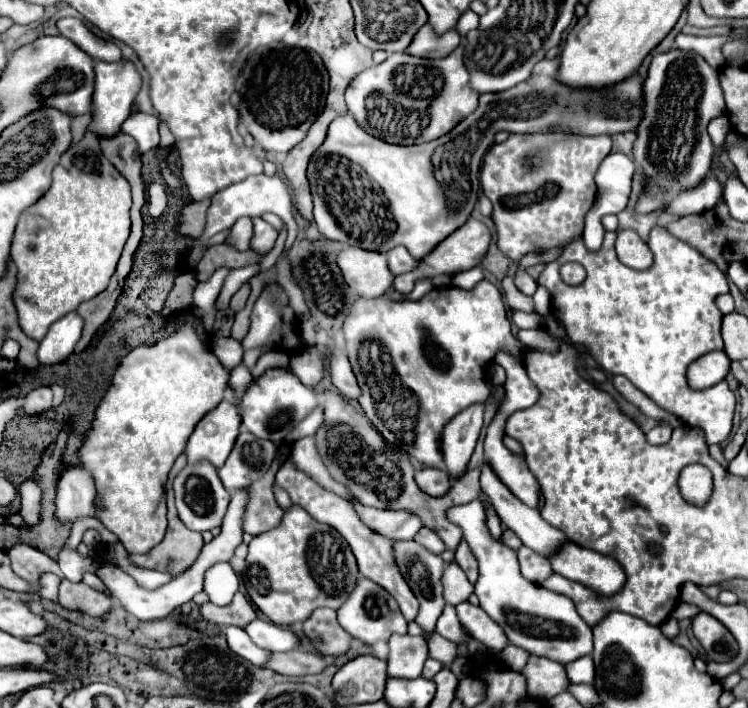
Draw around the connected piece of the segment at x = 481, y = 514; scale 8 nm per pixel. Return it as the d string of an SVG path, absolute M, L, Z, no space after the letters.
M469 502L465 506L455 506L449 510L447 518L461 526L463 538L469 542L477 562L479 562L479 580L475 582L475 594L481 602L481 608L503 626L511 644L521 646L533 654L547 656L555 662L567 664L581 656L593 654L593 632L585 620L577 614L577 608L571 598L545 590L525 580L519 570L517 552L505 544L497 544L487 530L487 516L483 502Z

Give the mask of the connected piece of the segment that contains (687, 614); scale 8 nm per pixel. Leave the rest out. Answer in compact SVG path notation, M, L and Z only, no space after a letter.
M679 602L677 608L671 613L671 617L680 621L685 618L695 617L699 612L701 612L701 608L697 608L693 604L687 604L687 602Z

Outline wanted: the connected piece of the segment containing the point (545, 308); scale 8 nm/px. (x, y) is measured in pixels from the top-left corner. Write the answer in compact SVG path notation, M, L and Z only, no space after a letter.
M539 285L535 294L533 295L533 300L535 304L535 308L537 308L537 314L541 314L541 316L545 316L547 312L550 312L550 302L551 296L543 286Z

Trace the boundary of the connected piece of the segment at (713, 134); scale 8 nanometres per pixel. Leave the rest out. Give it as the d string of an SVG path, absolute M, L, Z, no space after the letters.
M722 115L712 119L708 124L707 130L713 145L719 149L723 145L727 134L732 130L732 124L727 115Z

